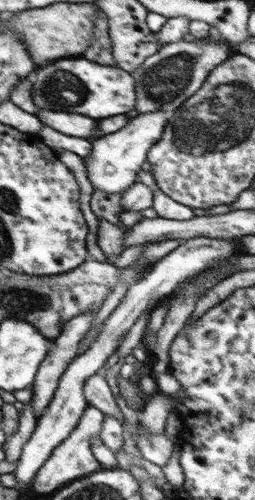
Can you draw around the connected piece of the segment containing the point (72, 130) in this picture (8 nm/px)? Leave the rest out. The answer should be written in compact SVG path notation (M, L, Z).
M37 108L36 115L42 123L56 129L59 133L71 135L71 137L83 137L89 141L101 137L96 135L97 119L91 119L89 116L47 108Z

